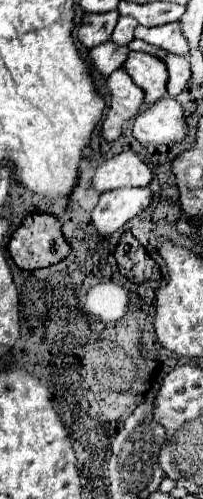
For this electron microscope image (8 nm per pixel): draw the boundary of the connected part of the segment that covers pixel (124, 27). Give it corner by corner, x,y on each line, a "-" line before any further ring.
120,17
116,23
116,29
112,33
112,41
118,45
128,45
134,39
134,29
136,29
138,21
130,19
130,17

